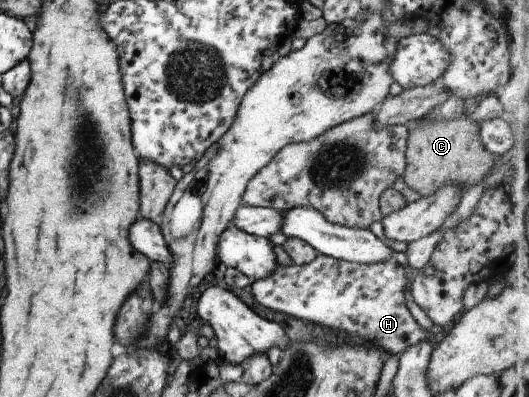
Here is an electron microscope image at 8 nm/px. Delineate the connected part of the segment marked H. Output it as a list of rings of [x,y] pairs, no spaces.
[[[318,254],[303,266],[277,265],[271,274],[250,283],[250,292],[255,302],[269,310],[363,338],[365,342],[383,348],[389,355],[400,355],[430,335],[417,325],[405,307],[405,286],[407,280],[403,268],[393,259],[357,264]]]

